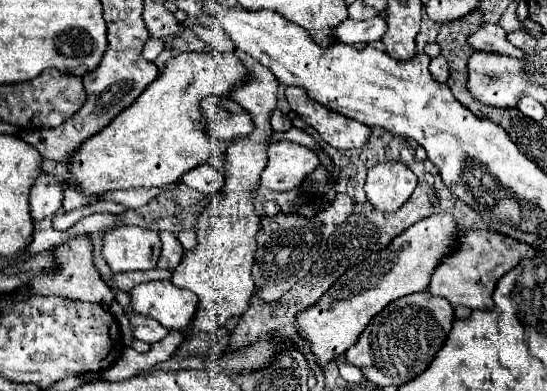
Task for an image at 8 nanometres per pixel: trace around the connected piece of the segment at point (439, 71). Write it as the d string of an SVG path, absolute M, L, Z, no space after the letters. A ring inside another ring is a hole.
M436 56L430 62L430 74L436 82L446 82L448 80L448 62L442 56Z

